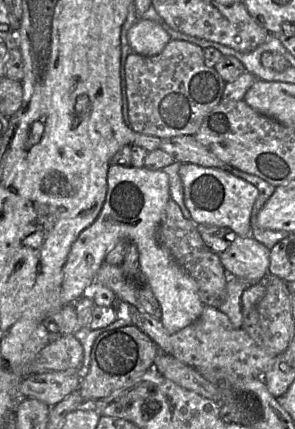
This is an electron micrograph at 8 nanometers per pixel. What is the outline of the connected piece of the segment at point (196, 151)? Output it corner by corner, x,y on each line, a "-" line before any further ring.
177,136
161,140
160,150
165,151
176,162
193,163
202,167
224,168
226,163
200,144
194,136

